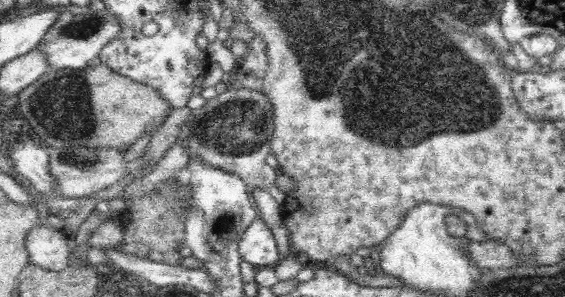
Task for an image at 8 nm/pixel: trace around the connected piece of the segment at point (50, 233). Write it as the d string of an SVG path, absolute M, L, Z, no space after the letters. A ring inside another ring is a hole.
M36 225L26 231L25 236L24 246L28 250L30 264L56 271L62 271L70 265L68 255L72 243L65 238L63 231L49 225Z

